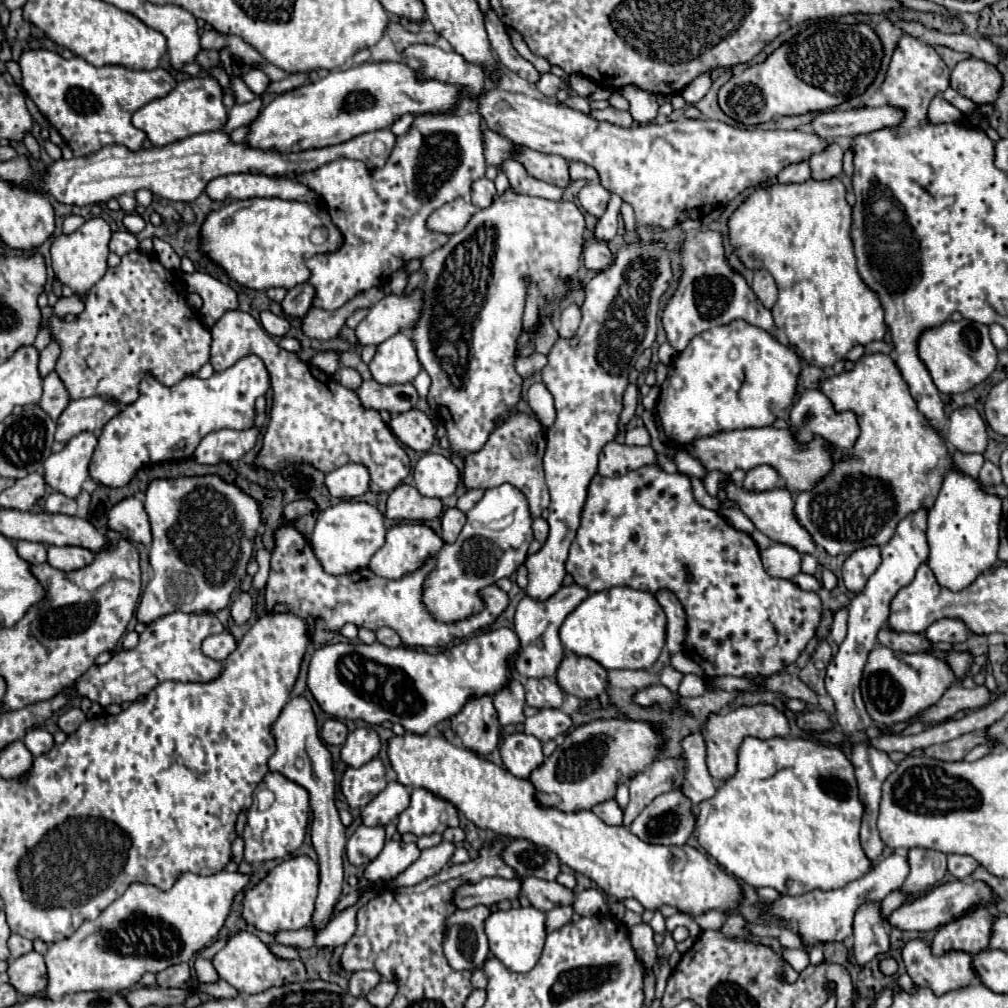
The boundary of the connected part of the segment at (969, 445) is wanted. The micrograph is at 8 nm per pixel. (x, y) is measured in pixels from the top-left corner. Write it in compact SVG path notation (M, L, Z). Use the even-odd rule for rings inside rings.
M973 407L955 409L949 415L947 441L961 453L983 453L987 447L987 427Z

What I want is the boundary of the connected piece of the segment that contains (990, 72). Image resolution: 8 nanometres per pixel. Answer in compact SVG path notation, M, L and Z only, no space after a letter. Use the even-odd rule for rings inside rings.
M969 57L951 71L951 87L977 105L993 103L1001 87L1001 73L995 65Z

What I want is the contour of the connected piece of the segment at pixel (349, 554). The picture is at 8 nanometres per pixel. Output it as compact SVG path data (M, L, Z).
M341 501L325 511L319 511L317 525L311 535L311 547L327 573L353 573L369 565L375 551L385 543L385 531L383 515L373 505L365 501Z

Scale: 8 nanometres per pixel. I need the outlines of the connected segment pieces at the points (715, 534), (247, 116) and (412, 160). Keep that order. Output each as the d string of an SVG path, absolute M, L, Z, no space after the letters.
M655 465L639 467L615 479L601 475L591 479L581 525L571 543L565 569L573 575L575 585L589 593L615 585L651 593L657 589L673 591L685 607L685 613L689 609L689 629L683 653L703 667L707 689L715 689L711 681L723 675L769 677L783 671L781 667L799 659L821 623L823 607L817 593L799 589L791 579L769 577L757 555L757 545L747 533L731 527L717 511L701 507L693 499L691 483L685 475L669 475Z
M253 99L249 103L241 103L241 105L235 103L229 111L223 133L233 133L235 129L249 125L249 121L253 121L253 117L257 117L259 111L261 111L261 101L259 99Z
M411 45L403 59L417 59L417 79L435 79L441 83L461 85L461 99L455 109L445 113L415 115L413 127L397 137L387 163L369 171L363 161L335 159L313 171L297 173L297 181L313 189L325 203L335 227L343 233L343 245L335 253L313 255L307 261L311 271L309 285L315 289L313 307L335 311L351 301L357 293L387 283L389 275L405 269L413 259L423 259L449 239L427 227L433 211L471 191L471 183L485 175L483 137L479 95L485 73L481 67L467 63L457 53L447 53L435 45Z

